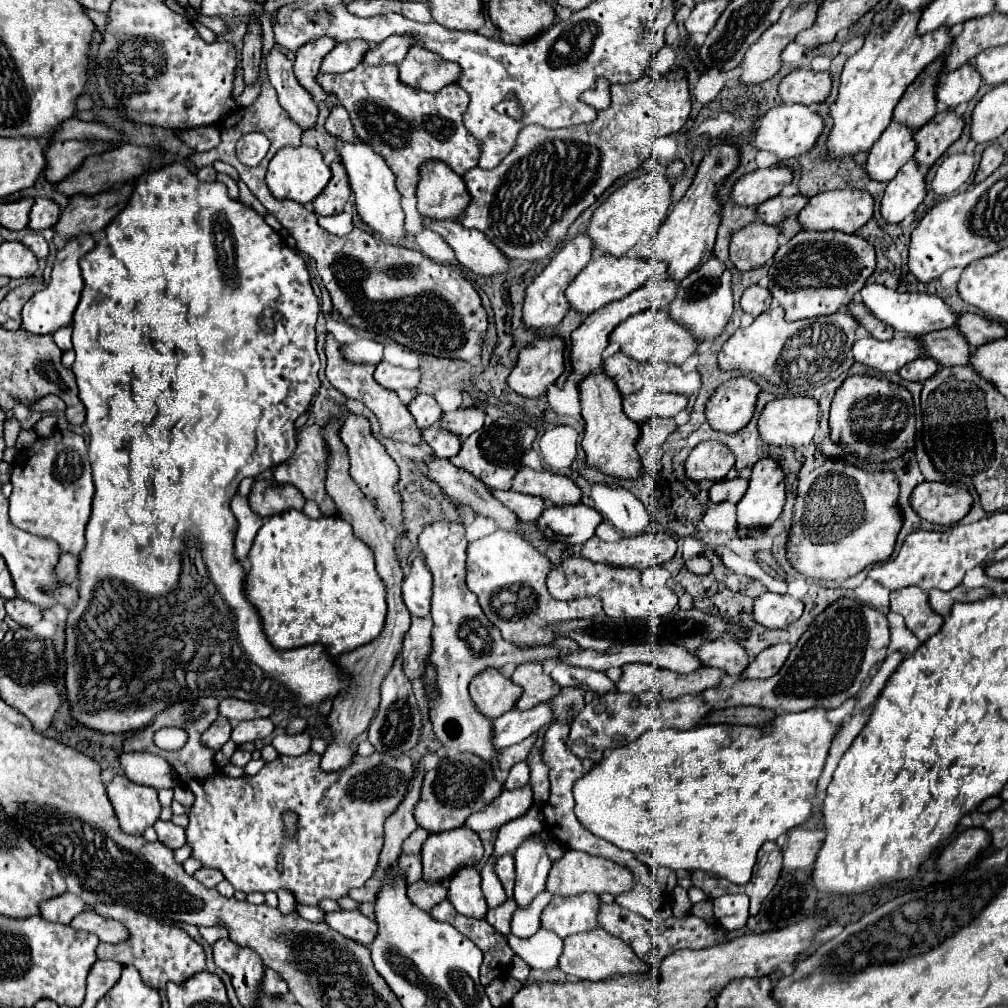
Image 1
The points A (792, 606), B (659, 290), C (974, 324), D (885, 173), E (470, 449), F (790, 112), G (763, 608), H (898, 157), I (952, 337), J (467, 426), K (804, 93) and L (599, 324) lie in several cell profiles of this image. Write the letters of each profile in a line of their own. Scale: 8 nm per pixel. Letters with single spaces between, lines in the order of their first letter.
A G
B L
C
D H
E
F
I
J
K

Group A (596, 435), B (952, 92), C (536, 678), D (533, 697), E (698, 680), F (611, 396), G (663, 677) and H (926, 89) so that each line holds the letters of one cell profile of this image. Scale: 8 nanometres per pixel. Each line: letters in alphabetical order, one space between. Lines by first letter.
A F
B
C D
E G
H

